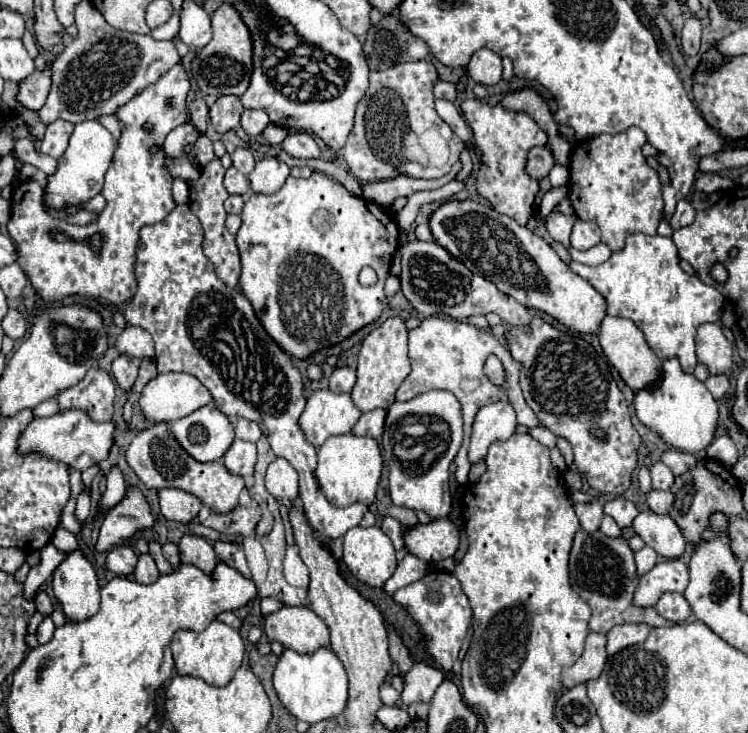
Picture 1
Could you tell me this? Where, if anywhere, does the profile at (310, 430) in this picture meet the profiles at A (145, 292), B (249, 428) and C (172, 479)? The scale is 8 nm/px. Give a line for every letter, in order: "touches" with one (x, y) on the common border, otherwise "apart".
A: touches (300, 427)
B: apart
C: apart

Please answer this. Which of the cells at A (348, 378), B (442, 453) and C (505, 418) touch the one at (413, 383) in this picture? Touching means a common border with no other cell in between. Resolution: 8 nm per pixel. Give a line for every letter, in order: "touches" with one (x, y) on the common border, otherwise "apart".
A: apart
B: touches (461, 412)
C: touches (474, 418)

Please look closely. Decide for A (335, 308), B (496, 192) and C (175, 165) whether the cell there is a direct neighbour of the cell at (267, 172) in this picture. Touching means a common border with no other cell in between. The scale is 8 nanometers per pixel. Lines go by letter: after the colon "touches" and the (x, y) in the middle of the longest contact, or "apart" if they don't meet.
A: touches (271, 193)
B: apart
C: apart

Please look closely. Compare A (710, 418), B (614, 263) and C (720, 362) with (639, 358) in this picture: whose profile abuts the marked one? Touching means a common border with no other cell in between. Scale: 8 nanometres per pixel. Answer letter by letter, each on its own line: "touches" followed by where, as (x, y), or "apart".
A: touches (651, 383)
B: touches (640, 331)
C: apart

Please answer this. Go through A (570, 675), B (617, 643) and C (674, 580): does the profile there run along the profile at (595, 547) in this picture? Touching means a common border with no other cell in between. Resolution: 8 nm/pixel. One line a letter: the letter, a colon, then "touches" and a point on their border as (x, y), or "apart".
A: touches (598, 632)
B: touches (629, 623)
C: touches (632, 598)

